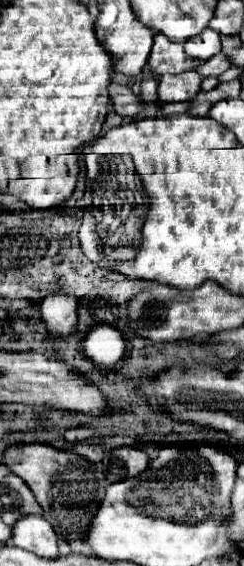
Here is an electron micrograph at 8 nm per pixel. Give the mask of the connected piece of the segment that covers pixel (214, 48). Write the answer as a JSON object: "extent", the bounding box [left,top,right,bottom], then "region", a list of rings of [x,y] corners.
{"extent":[185,29,221,61],"region":[[[205,29],[205,33],[199,33],[197,37],[191,37],[185,41],[185,53],[189,53],[189,57],[207,61],[219,51],[221,51],[221,41],[219,41],[219,35],[213,33],[213,29]]]}

